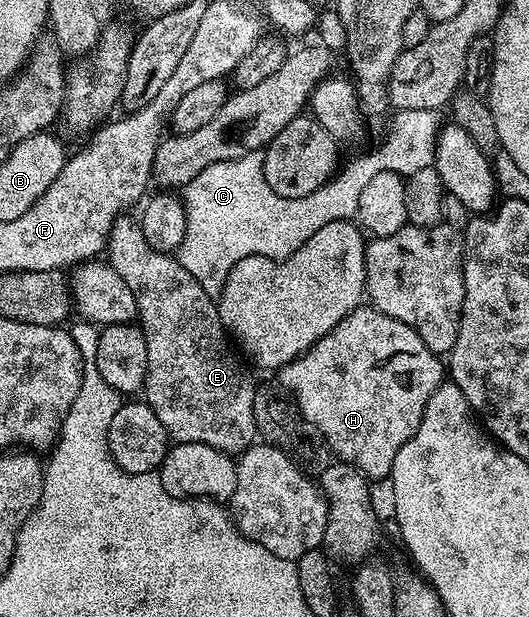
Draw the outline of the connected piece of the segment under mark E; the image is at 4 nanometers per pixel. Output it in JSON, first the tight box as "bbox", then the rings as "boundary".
{"bbox":[107,213,258,457],"boundary":[[[124,213],[114,221],[107,246],[107,262],[127,281],[127,289],[135,293],[139,323],[147,341],[147,377],[143,388],[144,402],[163,421],[170,440],[179,443],[202,443],[211,445],[234,457],[248,450],[258,438],[255,421],[255,393],[258,384],[253,383],[249,371],[233,356],[230,336],[227,334],[217,312],[214,296],[209,295],[183,269],[172,254],[156,251],[143,237],[143,229],[132,214]]]}

